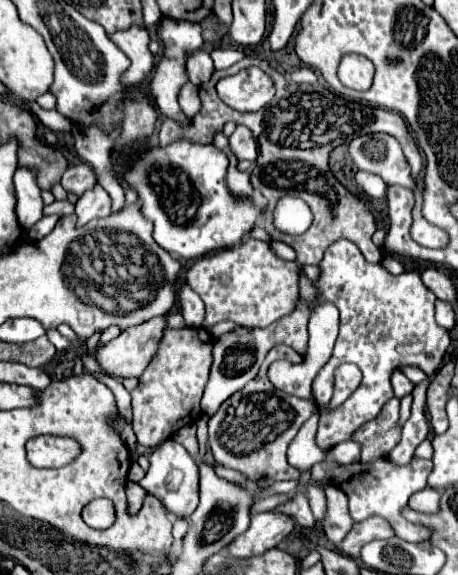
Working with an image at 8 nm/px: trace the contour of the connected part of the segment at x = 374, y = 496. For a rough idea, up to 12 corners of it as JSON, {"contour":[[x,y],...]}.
{"contour":[[389,457],[319,461],[311,479],[341,489],[355,523],[383,517],[403,541],[427,541],[400,509],[427,487],[433,463]]}

